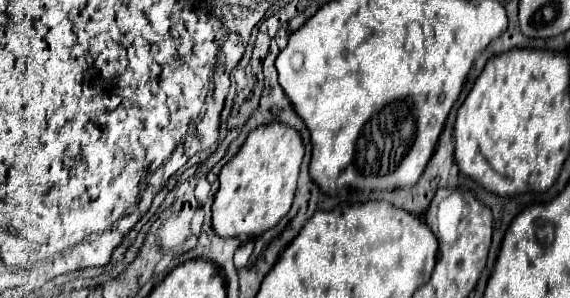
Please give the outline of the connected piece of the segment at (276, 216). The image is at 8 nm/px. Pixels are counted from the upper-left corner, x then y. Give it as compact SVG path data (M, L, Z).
M279 122L255 128L241 150L219 172L219 190L213 200L213 230L219 236L257 238L273 228L287 212L295 196L295 184L305 148L299 132Z

